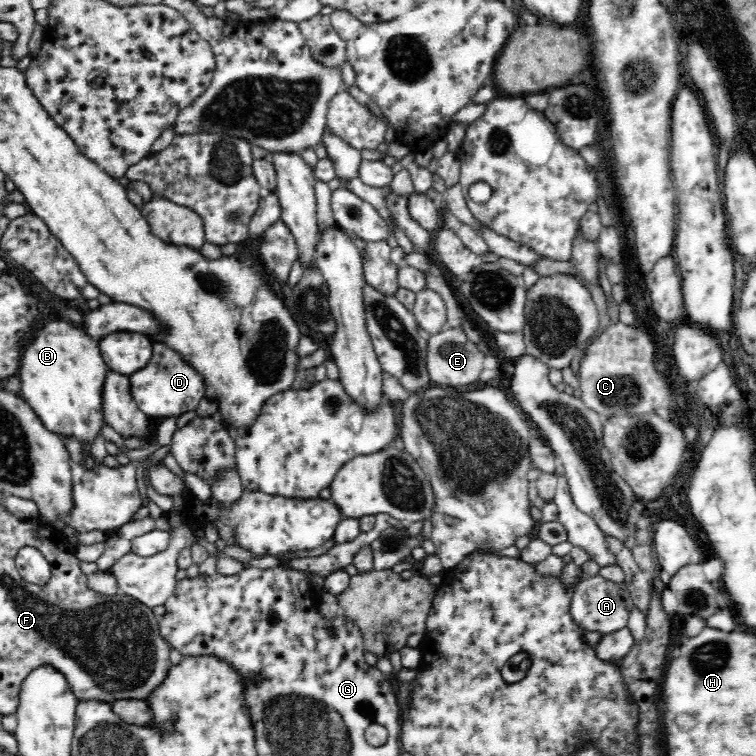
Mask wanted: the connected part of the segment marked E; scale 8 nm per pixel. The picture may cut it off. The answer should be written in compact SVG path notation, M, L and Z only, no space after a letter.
M446 330L440 334L427 336L426 344L426 373L432 384L455 388L480 382L478 372L482 368L483 354L476 345L467 340L460 330Z

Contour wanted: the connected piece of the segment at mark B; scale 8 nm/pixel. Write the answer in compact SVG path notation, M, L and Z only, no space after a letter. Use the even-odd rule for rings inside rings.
M58 318L38 328L32 342L21 354L18 367L20 393L41 417L46 428L62 436L73 434L81 441L90 440L91 443L104 422L100 413L100 392L107 367L98 350L98 342L80 326Z

